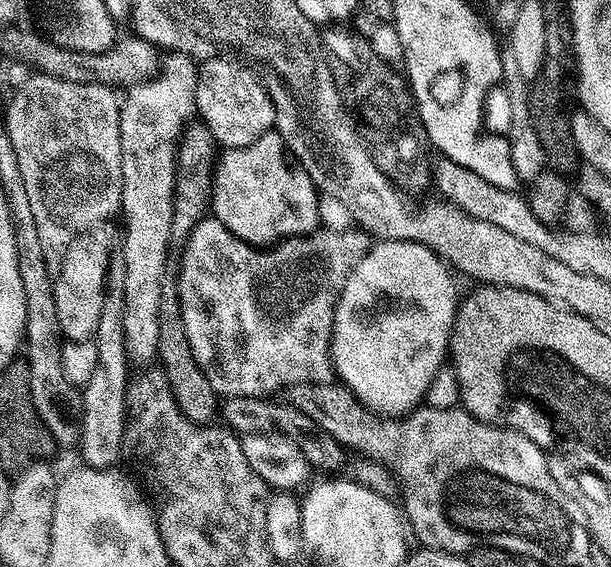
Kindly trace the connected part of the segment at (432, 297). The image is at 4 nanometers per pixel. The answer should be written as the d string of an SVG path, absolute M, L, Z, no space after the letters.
M382 240L373 243L367 254L352 266L350 278L346 278L346 286L338 298L338 306L334 314L334 326L332 327L332 367L339 383L349 388L355 396L361 400L364 407L371 412L385 418L395 418L405 415L414 408L421 407L422 401L427 397L428 387L441 368L445 367L446 357L449 355L448 339L452 336L452 327L456 321L456 309L458 307L458 295L456 296L456 284L452 281L453 273L449 265L440 257L435 256L430 249L418 242L409 240Z

